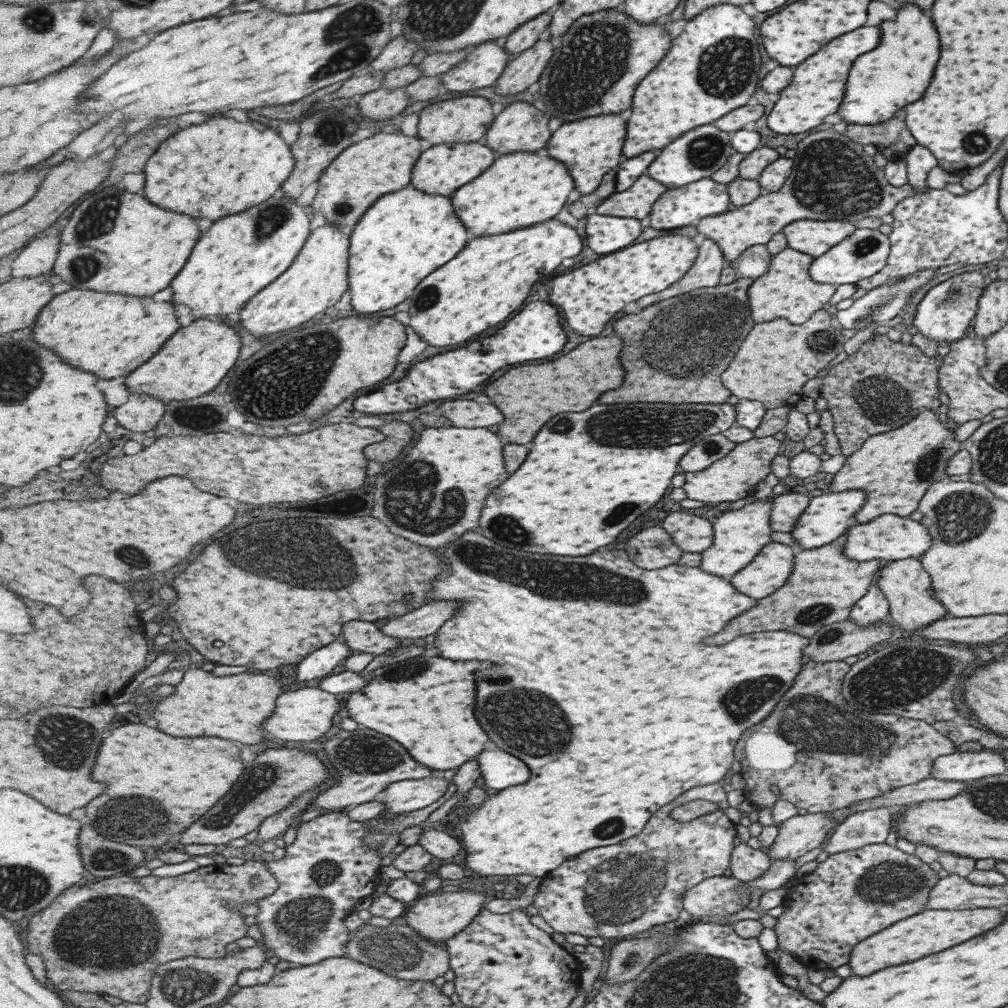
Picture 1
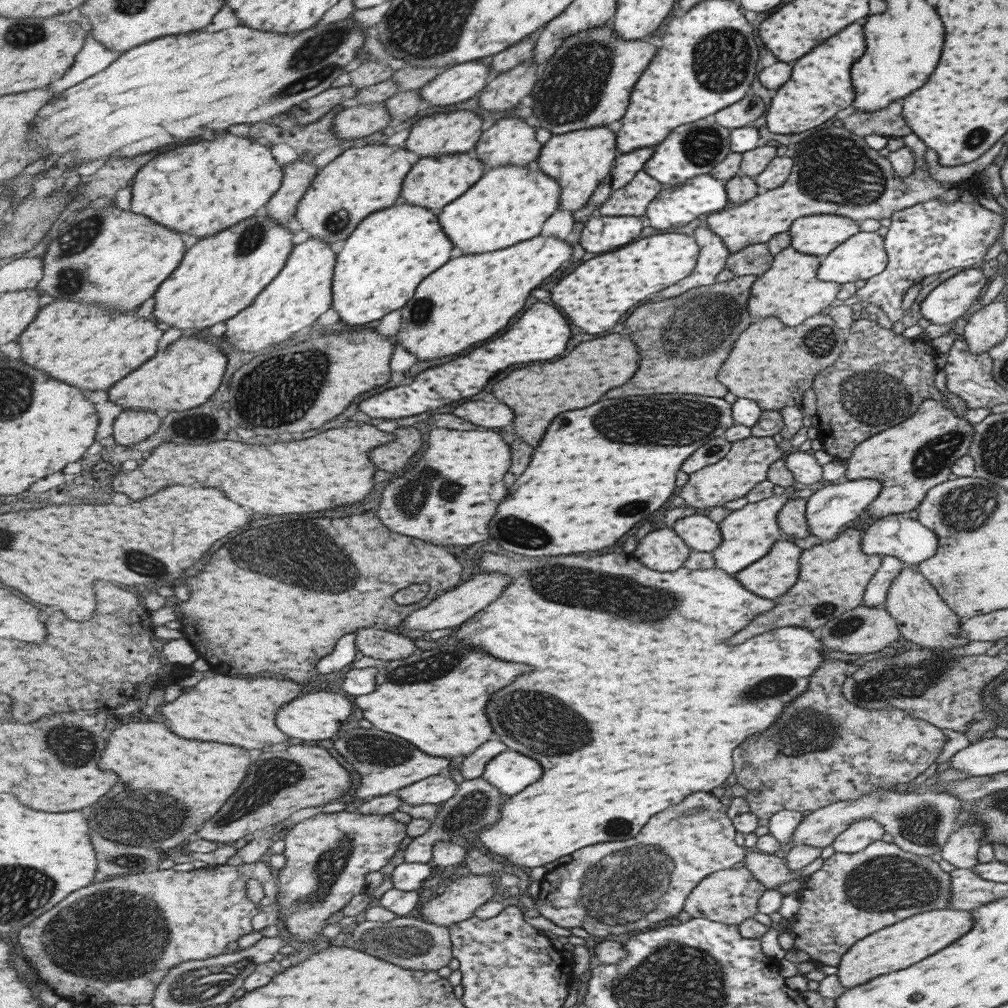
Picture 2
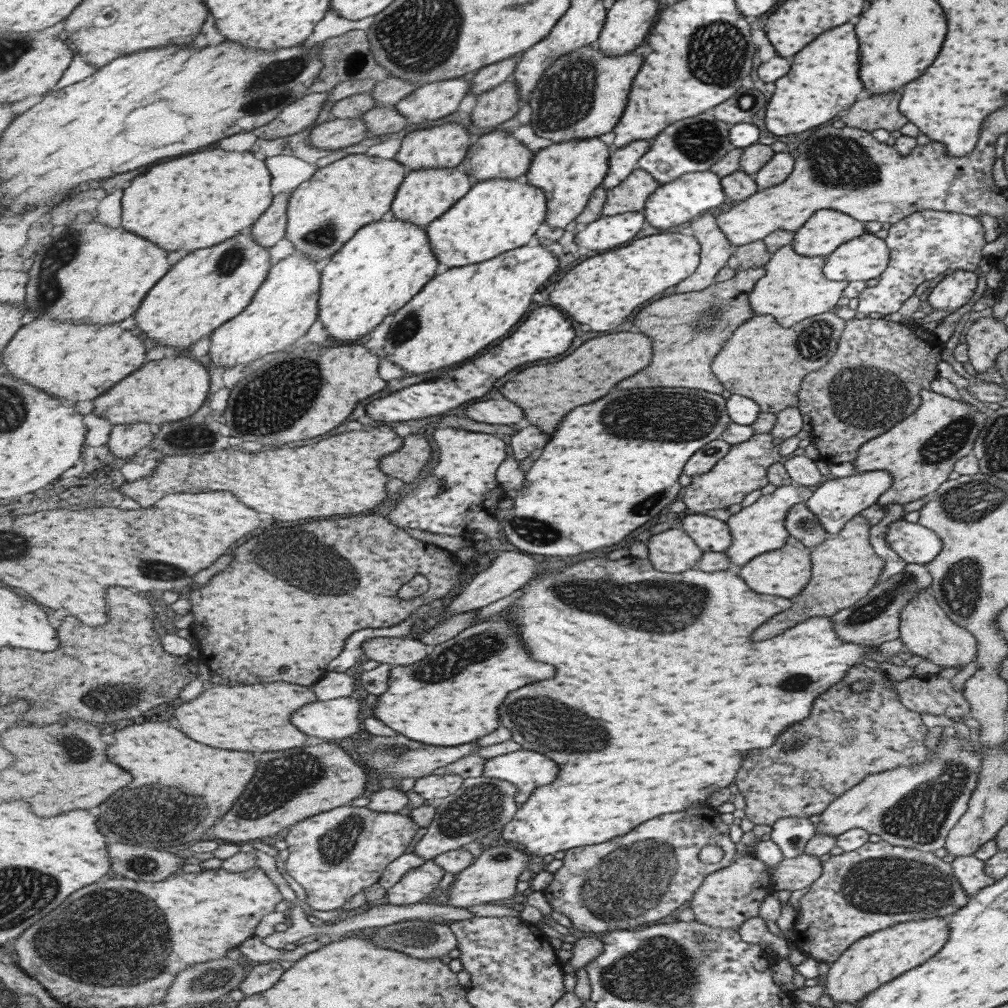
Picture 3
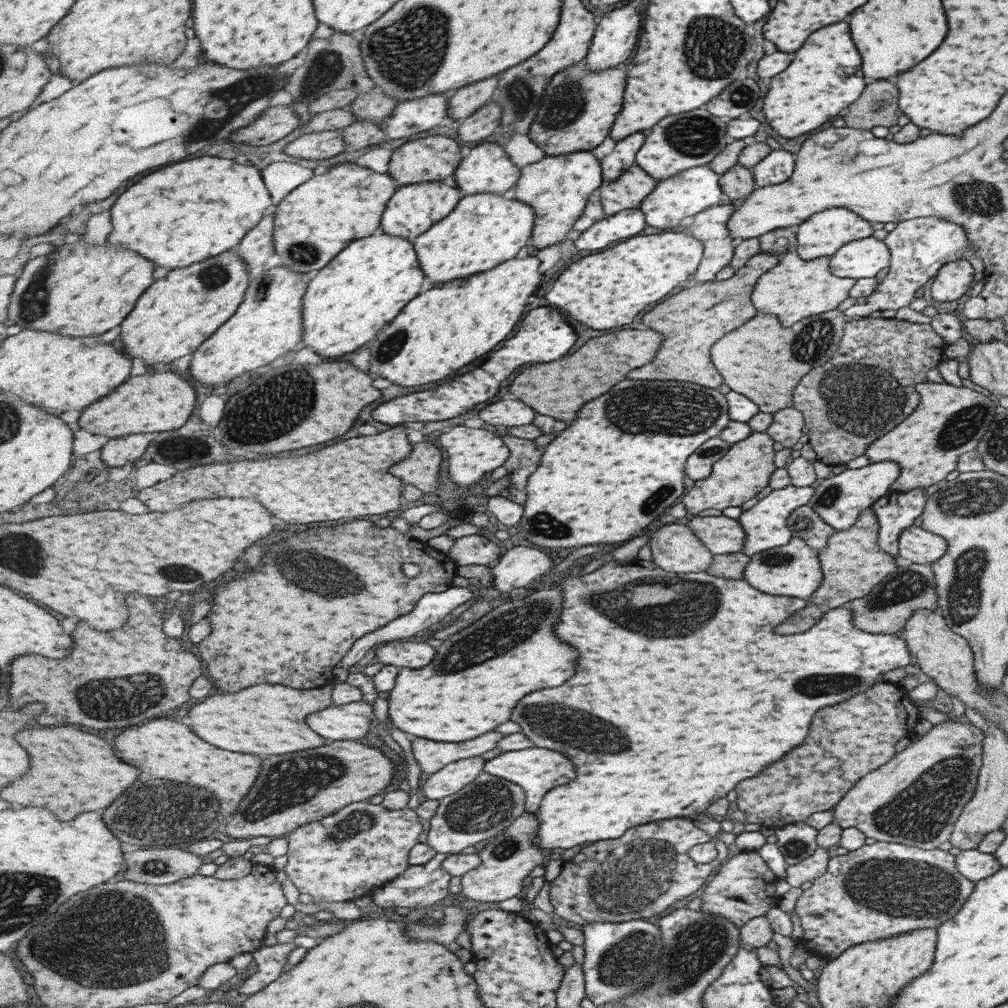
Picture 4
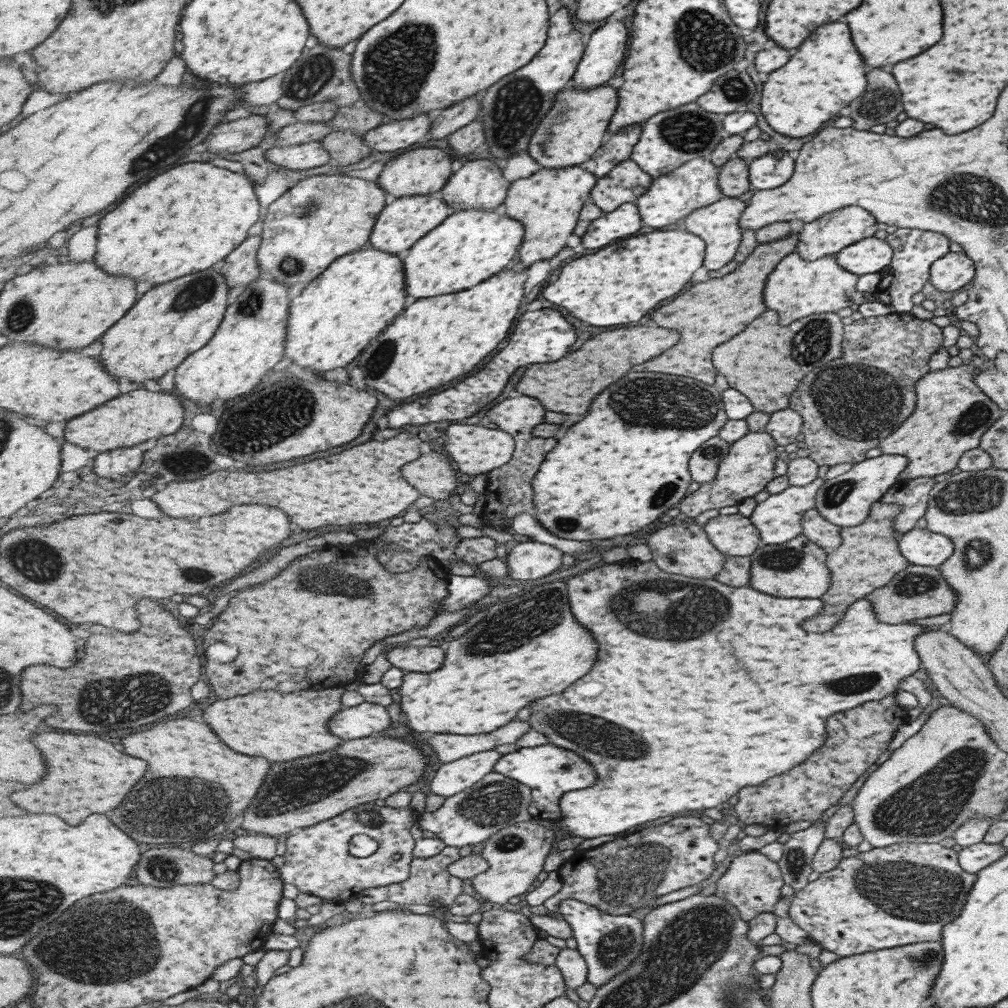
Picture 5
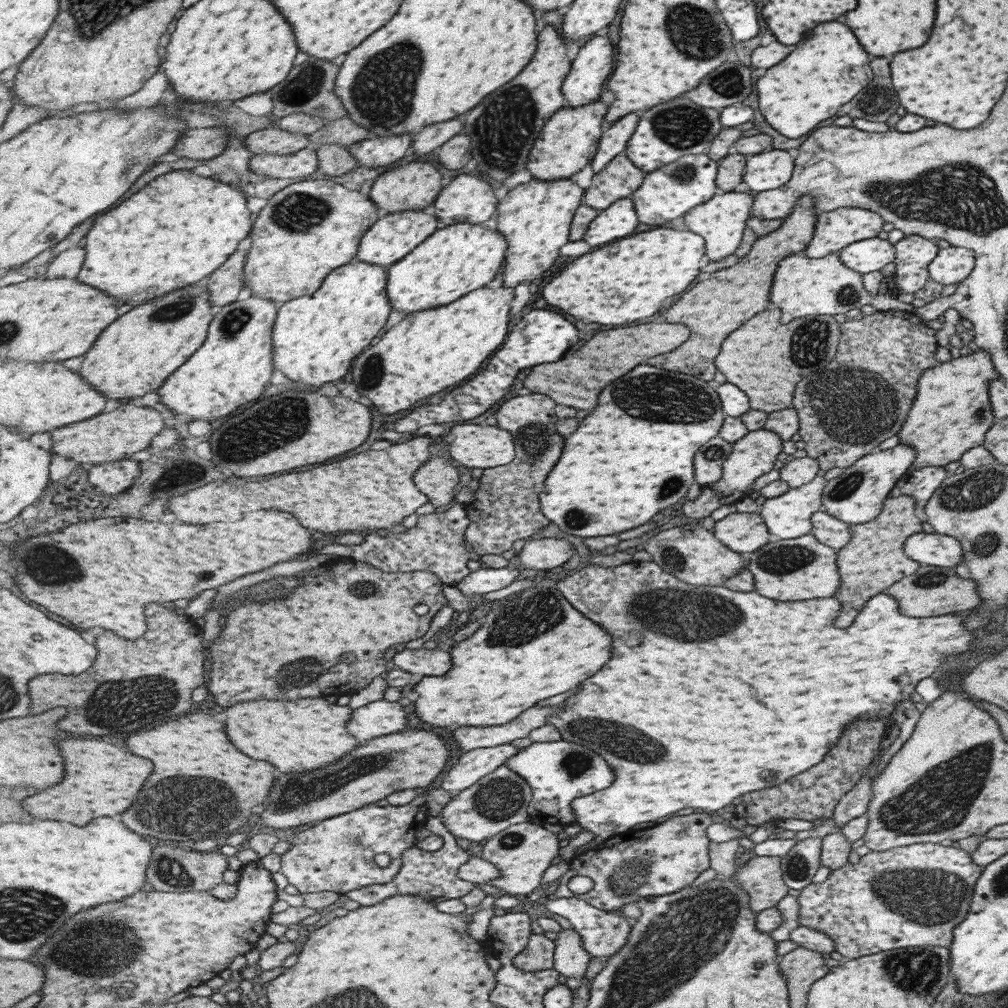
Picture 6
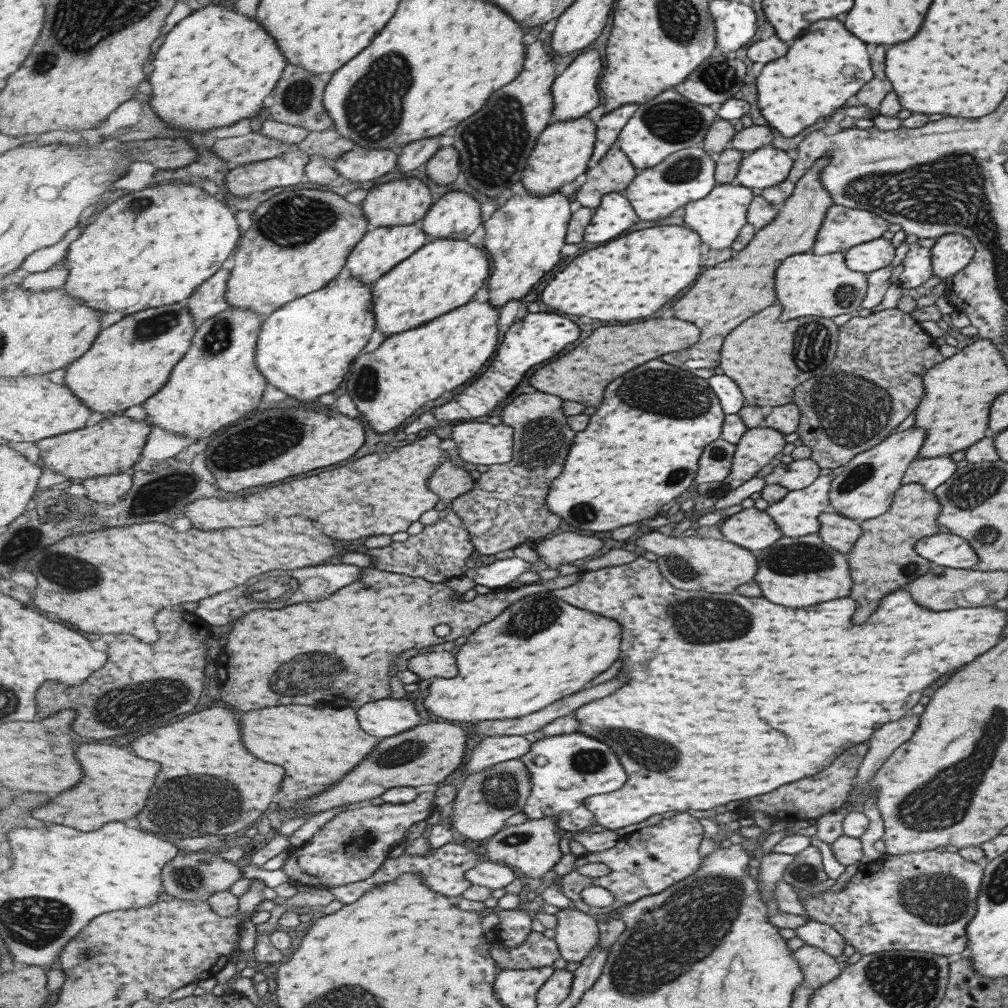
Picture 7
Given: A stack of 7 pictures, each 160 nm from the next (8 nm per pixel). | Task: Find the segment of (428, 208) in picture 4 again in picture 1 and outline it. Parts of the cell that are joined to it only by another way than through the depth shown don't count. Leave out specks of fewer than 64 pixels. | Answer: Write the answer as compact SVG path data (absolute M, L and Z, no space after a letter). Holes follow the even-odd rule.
M486 137L477 142L446 142L425 149L412 172L412 185L427 194L452 196L455 192L484 174L500 155L488 147Z

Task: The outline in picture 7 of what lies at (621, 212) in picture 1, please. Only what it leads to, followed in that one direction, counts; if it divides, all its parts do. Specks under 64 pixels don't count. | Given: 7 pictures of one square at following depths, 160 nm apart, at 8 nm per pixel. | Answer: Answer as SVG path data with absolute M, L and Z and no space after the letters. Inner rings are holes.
M613 146L597 165L586 172L586 181L574 198L581 206L596 209L609 193L621 193L629 187L639 173L629 156L618 146Z

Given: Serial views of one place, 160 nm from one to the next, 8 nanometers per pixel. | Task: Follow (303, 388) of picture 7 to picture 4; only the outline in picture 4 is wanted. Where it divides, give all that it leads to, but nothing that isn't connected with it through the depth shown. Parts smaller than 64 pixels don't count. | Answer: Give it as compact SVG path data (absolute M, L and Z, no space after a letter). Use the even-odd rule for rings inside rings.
M381 230L353 241L310 280L304 296L302 342L325 359L364 348L427 287L414 241Z

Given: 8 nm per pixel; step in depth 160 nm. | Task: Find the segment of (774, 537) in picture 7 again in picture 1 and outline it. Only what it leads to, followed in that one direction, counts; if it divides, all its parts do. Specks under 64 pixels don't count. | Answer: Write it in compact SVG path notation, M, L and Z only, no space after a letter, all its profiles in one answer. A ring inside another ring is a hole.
M675 511L662 520L663 528L685 553L702 553L713 546L714 520Z

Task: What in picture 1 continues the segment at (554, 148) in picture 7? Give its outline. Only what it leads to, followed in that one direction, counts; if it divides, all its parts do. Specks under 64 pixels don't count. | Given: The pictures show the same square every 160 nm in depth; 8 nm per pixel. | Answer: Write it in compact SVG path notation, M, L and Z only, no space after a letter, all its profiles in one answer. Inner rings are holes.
M622 7L579 18L558 39L554 56L538 82L547 114L569 123L632 108L641 80L672 50L673 39L663 27L666 21L645 25L629 17ZM621 66L625 66L625 70L619 70Z

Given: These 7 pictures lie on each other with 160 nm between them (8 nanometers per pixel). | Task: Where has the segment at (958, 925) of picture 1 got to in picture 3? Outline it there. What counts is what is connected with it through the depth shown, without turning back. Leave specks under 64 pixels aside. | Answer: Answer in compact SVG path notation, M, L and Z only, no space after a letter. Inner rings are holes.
M921 918L894 924L877 932L872 932L850 944L835 962L829 964L825 976L824 992L833 1002L849 1002L857 1006L876 988L897 979L899 974L907 972L913 966L929 960L945 942L949 930L948 918Z

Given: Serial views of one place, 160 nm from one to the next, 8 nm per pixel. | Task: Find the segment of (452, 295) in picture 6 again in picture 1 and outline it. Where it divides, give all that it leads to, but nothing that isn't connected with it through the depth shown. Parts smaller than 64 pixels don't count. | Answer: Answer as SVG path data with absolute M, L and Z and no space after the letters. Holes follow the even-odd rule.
M523 151L500 155L484 174L451 197L456 213L475 238L507 234L551 220L563 210L575 189L575 179L564 162L550 155L543 157Z

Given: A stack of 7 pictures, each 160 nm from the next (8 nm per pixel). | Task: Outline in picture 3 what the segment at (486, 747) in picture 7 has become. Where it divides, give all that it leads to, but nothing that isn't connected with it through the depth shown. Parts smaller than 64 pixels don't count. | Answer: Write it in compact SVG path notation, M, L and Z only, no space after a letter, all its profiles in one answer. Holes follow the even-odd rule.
M458 774L429 775L418 779L413 791L430 803L437 804L448 796L457 795L460 788L464 786L465 779L463 775Z

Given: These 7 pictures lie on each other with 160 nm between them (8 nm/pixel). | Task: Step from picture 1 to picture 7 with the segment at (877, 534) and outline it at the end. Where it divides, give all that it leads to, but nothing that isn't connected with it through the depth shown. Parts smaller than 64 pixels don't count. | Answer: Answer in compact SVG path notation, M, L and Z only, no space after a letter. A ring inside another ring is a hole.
M949 533L921 538L914 544L914 551L931 564L942 567L971 569L978 561L965 540Z

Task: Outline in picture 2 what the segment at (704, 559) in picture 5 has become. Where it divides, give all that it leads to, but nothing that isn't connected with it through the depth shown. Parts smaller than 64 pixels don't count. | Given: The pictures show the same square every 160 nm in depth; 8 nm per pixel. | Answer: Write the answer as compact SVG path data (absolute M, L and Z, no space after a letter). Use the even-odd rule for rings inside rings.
M670 527L651 532L635 550L635 556L649 568L673 572L685 566L693 549Z

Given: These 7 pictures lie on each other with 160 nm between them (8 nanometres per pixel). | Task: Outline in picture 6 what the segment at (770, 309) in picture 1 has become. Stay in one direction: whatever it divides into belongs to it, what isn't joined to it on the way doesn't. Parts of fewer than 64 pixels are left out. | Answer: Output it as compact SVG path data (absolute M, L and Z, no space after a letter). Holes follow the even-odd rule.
M838 252L810 259L803 254L787 256L777 268L777 280L773 280L773 304L781 308L781 320L815 316L815 314L845 314L847 310L870 304L876 311L913 311L912 305L899 302L889 294L869 294L862 287L861 274L841 264Z

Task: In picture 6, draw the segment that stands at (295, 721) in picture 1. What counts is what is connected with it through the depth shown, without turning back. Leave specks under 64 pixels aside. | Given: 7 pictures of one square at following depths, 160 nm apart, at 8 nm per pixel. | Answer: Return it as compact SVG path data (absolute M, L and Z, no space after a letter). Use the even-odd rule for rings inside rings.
M384 699L356 708L352 720L353 724L349 724L349 728L353 728L352 735L359 739L361 745L385 734L401 732L409 724L405 706Z

